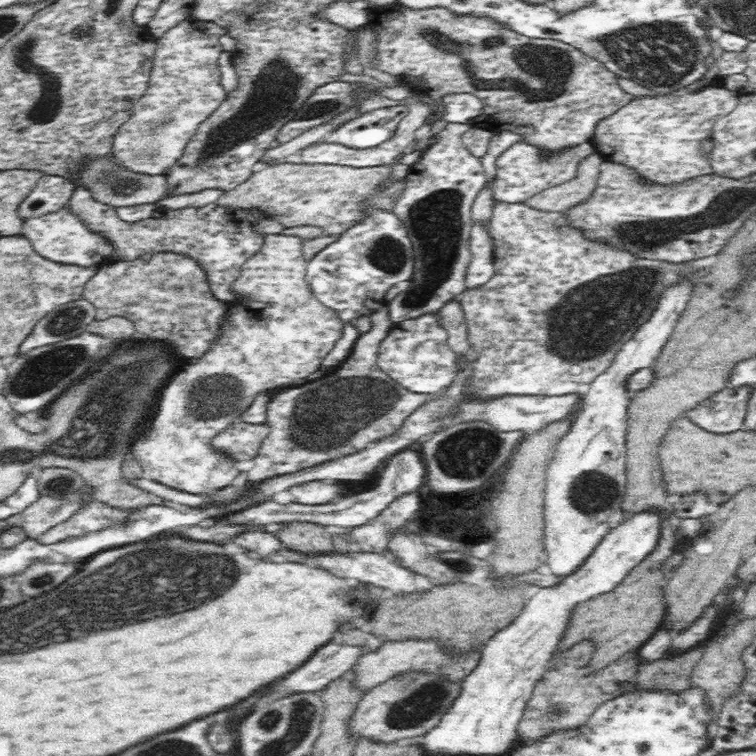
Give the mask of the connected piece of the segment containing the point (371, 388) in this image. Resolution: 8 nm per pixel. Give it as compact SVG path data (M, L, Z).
M386 304L370 316L372 318L372 330L362 334L356 340L356 346L350 354L350 358L338 366L336 370L328 372L326 376L314 380L314 382L302 382L298 386L286 386L274 392L268 392L266 402L266 420L272 426L272 432L262 440L258 456L252 460L254 466L250 472L242 472L238 480L234 482L236 488L244 488L240 498L236 498L230 504L216 502L210 496L200 494L184 494L178 490L172 490L168 486L162 486L158 482L152 482L148 478L140 480L124 480L130 486L136 486L144 492L156 494L164 500L172 500L184 506L190 506L192 510L208 510L218 508L222 516L232 516L238 512L244 512L248 508L258 506L258 488L270 480L270 478L282 478L286 474L296 474L298 470L308 470L312 466L318 466L328 460L336 460L344 454L358 452L366 448L370 442L382 440L384 436L394 434L410 414L420 410L424 404L432 402L436 394L416 394L388 378L378 368L378 350L382 340L388 336L388 330L394 326L388 318Z

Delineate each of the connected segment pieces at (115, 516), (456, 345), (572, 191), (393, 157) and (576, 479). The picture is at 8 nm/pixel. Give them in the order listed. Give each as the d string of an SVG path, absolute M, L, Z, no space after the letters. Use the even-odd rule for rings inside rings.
M90 500L66 522L56 524L48 532L44 532L38 538L38 542L52 546L58 542L84 538L88 534L100 534L108 528L120 528L120 526L126 526L130 522L130 518L138 512L140 512L140 508L116 508L106 502Z
M458 300L448 302L438 314L442 318L440 324L444 324L446 330L448 330L448 346L450 346L450 350L460 358L468 358L468 352L470 352L468 326L466 326L466 318L464 318L464 312L462 312Z
M598 152L592 154L580 164L578 178L574 178L570 184L548 188L546 192L536 194L528 202L524 202L524 206L538 212L546 212L550 216L562 216L570 212L574 206L580 206L594 196L594 190L602 172L600 170L602 164L604 164L602 154Z
M412 92L408 94L408 116L400 122L398 130L394 132L394 136L386 142L382 142L380 146L376 148L368 148L368 150L356 150L356 148L348 148L344 144L338 144L338 142L316 142L316 144L310 144L306 148L302 148L298 152L298 162L306 164L306 166L352 166L352 168L376 168L376 166L392 166L392 164L406 164L408 168L412 166L418 166L422 162L422 156L424 152L422 150L416 150L416 152L410 152L406 156L400 156L402 150L406 150L412 142L414 142L414 134L418 128L422 128L426 124L426 118L430 116L430 108L424 106L422 102L418 102L418 92Z
M684 280L668 288L658 308L650 314L648 322L638 328L632 340L628 340L612 368L600 374L590 384L590 390L584 398L584 410L572 420L570 432L556 444L556 456L546 472L546 490L544 490L544 562L550 566L554 576L562 578L572 574L584 558L588 558L594 548L610 534L610 530L622 526L626 520L622 512L622 502L626 494L626 422L628 422L628 390L624 388L626 378L636 370L650 368L654 358L660 356L662 348L668 342L680 314L686 310L686 304L692 294L692 280Z

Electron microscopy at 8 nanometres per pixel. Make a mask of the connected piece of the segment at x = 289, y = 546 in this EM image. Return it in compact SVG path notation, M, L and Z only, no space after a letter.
M286 524L284 530L278 530L276 536L284 542L286 550L296 552L296 556L316 558L326 554L336 554L332 542L332 530L316 524Z

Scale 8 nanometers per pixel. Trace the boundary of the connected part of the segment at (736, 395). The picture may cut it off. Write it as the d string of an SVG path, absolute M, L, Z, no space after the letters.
M726 388L704 402L700 402L694 410L684 414L700 428L712 434L732 434L744 430L746 420L746 402L752 388Z

